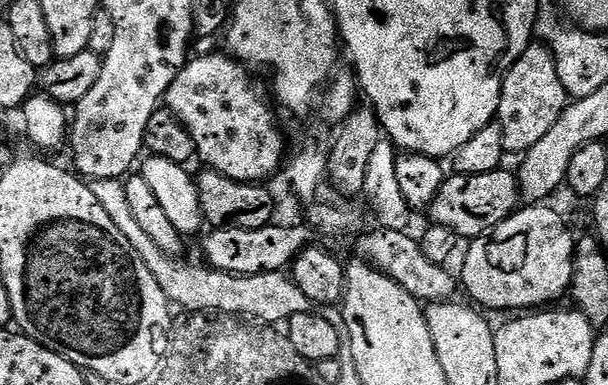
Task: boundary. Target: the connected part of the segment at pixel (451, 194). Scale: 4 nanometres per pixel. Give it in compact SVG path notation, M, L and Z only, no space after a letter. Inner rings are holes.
M499 169L483 175L451 174L436 201L428 209L434 223L452 229L466 241L473 241L491 232L513 214L520 203L518 181L513 170Z

